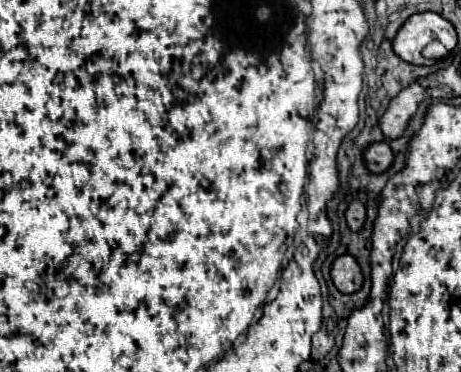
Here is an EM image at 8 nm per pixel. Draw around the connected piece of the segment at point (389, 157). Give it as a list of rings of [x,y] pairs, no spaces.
[[[375,142],[365,150],[365,164],[373,174],[383,174],[393,166],[395,154],[387,142]]]

